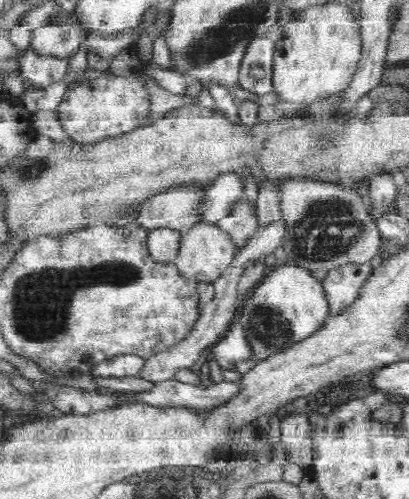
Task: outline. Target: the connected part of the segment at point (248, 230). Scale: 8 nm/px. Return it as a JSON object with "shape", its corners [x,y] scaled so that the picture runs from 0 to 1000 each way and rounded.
{"shape":[[[594,397],[570,413],[560,429],[531,441],[526,451],[570,479],[582,499],[594,497],[609,475],[628,463],[623,417]]]}

